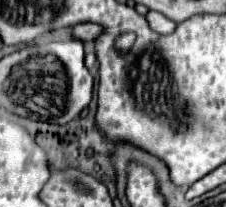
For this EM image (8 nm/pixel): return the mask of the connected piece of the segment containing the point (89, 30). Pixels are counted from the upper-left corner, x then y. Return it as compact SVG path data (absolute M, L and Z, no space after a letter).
M77 24L71 28L71 38L89 42L89 40L95 40L99 36L99 32L103 32L103 28L99 28L97 24Z

